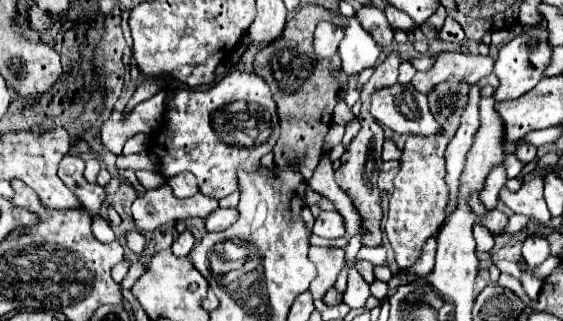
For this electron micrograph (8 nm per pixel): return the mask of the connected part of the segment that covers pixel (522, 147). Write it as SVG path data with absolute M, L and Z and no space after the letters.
M517 142L515 156L517 156L523 164L529 164L529 162L531 162L531 160L535 160L537 156L537 146L527 144L527 142Z

